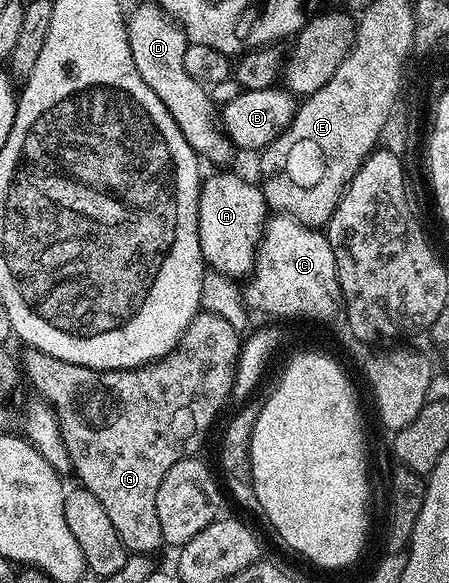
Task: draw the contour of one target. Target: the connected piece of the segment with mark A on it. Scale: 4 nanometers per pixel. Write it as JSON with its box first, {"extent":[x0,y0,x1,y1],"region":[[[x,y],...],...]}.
{"extent":[197,169,267,281],"region":[[[227,169],[222,171],[225,171],[222,175],[213,175],[210,179],[208,176],[201,184],[201,196],[197,202],[199,245],[201,256],[210,268],[229,279],[241,281],[252,276],[267,222],[267,206],[262,188],[256,182],[248,183],[243,176],[231,175]]]}

